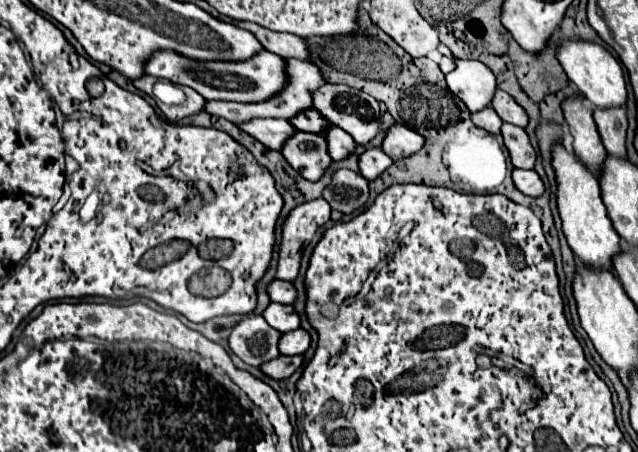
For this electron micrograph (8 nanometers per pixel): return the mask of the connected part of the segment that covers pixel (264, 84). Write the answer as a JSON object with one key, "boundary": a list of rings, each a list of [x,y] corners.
{"boundary":[[[156,51],[156,55],[150,55],[146,59],[144,71],[158,79],[168,79],[170,83],[192,87],[194,91],[204,95],[204,99],[226,99],[240,103],[266,101],[272,95],[280,93],[286,83],[284,59],[270,51],[258,51],[244,63],[200,63],[196,59],[184,59],[184,55],[176,55],[176,51]]]}

